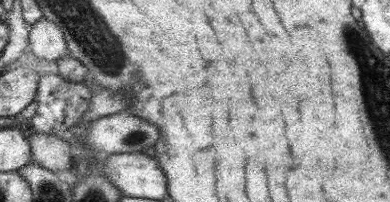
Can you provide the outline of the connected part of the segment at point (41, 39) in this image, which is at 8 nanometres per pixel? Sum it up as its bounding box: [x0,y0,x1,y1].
[30,17,71,67]

